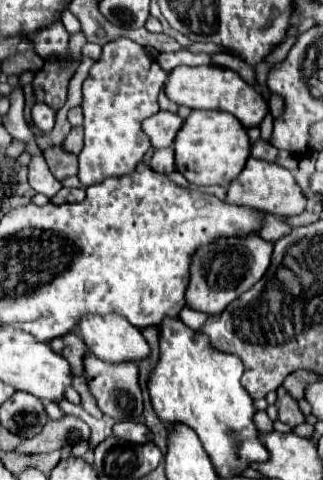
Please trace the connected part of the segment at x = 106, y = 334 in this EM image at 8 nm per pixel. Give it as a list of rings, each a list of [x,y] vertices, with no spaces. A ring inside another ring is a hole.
[[[83,316],[79,334],[87,348],[109,364],[139,362],[151,356],[151,348],[143,334],[123,316]]]

